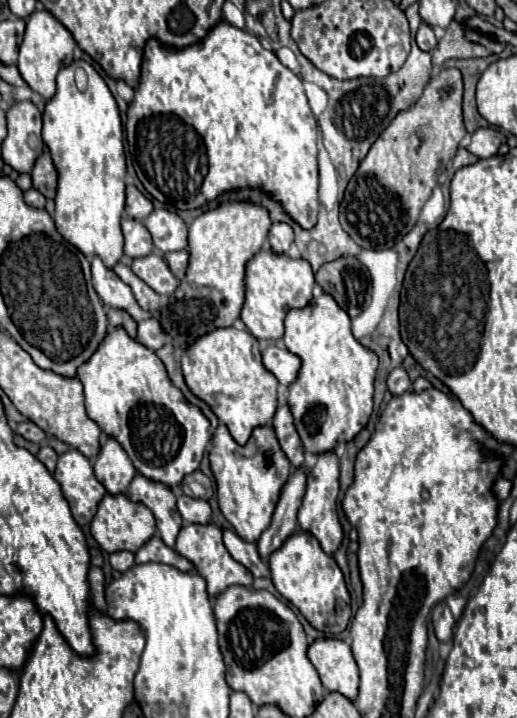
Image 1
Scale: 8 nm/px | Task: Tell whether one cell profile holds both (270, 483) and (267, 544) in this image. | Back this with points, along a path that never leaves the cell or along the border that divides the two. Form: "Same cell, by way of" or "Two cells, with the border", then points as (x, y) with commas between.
Two cells, with the border (257, 544), (262, 533), (272, 522), (282, 489), (291, 477), (292, 470)

